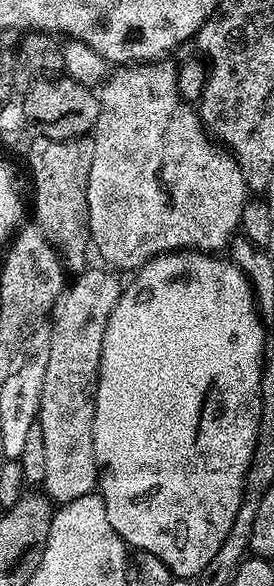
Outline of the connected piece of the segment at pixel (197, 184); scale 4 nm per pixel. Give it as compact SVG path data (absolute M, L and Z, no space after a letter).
M157 61L155 63L137 63L135 65L120 65L116 71L103 80L98 91L100 112L94 130L91 132L92 160L90 161L90 177L86 189L88 202L88 234L96 231L96 227L104 227L104 247L94 249L105 264L114 269L117 263L124 263L120 269L124 273L132 273L165 253L174 251L203 251L205 253L220 253L232 242L240 227L240 218L245 203L250 199L250 184L244 178L244 171L236 164L235 159L221 144L215 142L204 129L197 108L191 102L185 102L176 87L177 64L172 61Z

